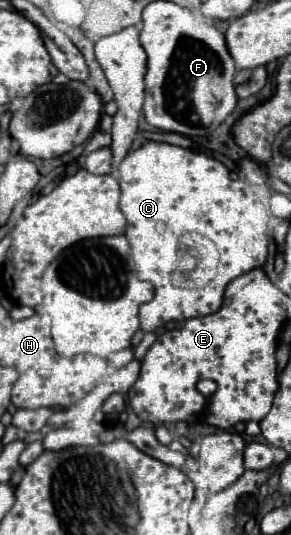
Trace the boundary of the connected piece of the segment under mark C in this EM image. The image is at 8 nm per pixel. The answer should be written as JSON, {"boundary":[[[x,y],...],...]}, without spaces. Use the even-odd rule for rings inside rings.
{"boundary":[[[149,141],[123,159],[117,169],[117,181],[121,185],[121,211],[127,219],[125,237],[131,241],[131,255],[137,267],[137,275],[155,287],[155,297],[139,307],[139,323],[143,331],[155,331],[169,321],[185,321],[191,317],[205,317],[215,313],[221,307],[225,287],[233,277],[239,277],[255,267],[263,267],[263,263],[266,263],[267,247],[272,237],[269,237],[269,211],[266,203],[260,201],[259,185],[235,179],[221,161],[191,149]],[[187,233],[199,233],[213,241],[217,247],[219,261],[215,265],[215,277],[207,281],[207,287],[187,287],[183,283],[179,285],[177,277],[173,277],[187,275],[197,267],[197,259],[193,263],[193,255],[187,253],[183,243]]]}

